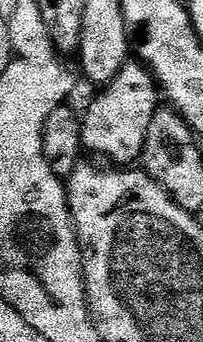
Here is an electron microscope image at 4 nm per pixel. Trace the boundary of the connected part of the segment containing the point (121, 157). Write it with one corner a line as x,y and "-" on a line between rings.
130,59
114,75
114,79
99,90
100,93
88,105
88,110
83,110
80,126
82,127
82,143
89,154
97,153
105,157
105,162
116,167
128,167
139,162
144,155
144,144
146,143
146,131
150,131
150,119
154,119
156,110
161,108
162,94
156,84
156,78
148,70
147,65
139,60

